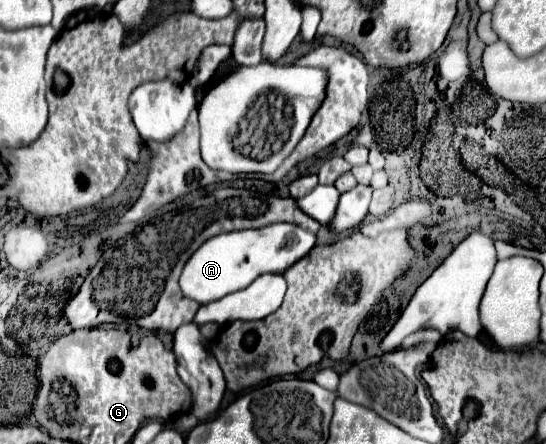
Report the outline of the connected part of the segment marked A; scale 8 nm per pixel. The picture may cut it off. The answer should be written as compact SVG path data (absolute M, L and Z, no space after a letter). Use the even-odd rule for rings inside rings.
M275 223L261 229L243 229L221 233L207 239L187 261L181 271L181 293L199 305L217 301L229 293L235 293L253 283L263 273L283 273L301 257L305 257L315 245L315 233L307 233L291 223Z

